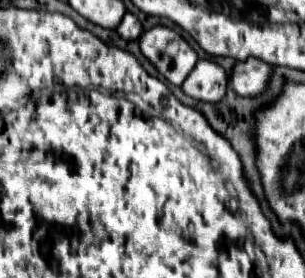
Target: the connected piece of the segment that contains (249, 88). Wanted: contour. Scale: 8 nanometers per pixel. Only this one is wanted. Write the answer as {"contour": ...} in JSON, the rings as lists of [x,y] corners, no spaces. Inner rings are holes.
{"contour":[[[248,57],[246,61],[238,61],[234,73],[230,77],[230,87],[244,97],[258,97],[268,91],[272,67],[258,57]]]}

